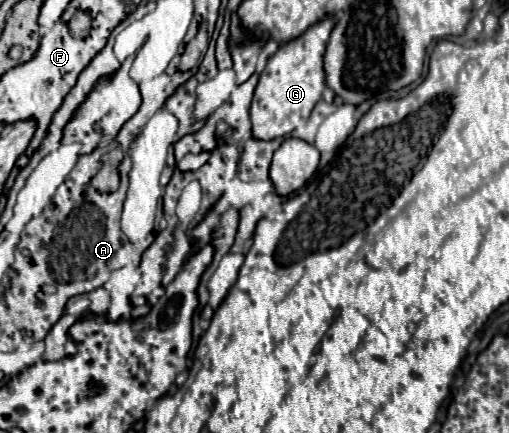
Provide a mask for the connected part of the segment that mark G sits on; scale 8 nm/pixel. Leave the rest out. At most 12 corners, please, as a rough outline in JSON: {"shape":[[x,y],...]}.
{"shape":[[326,16],[268,60],[256,140],[290,134],[320,100]]}

